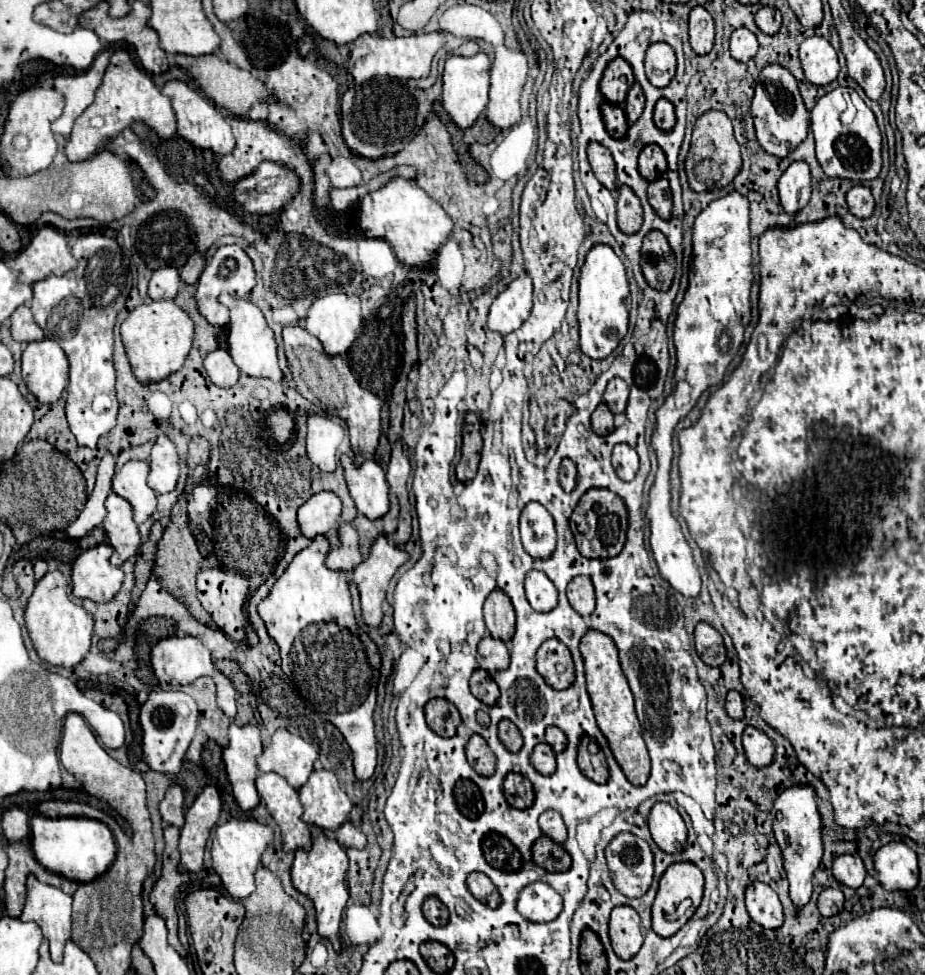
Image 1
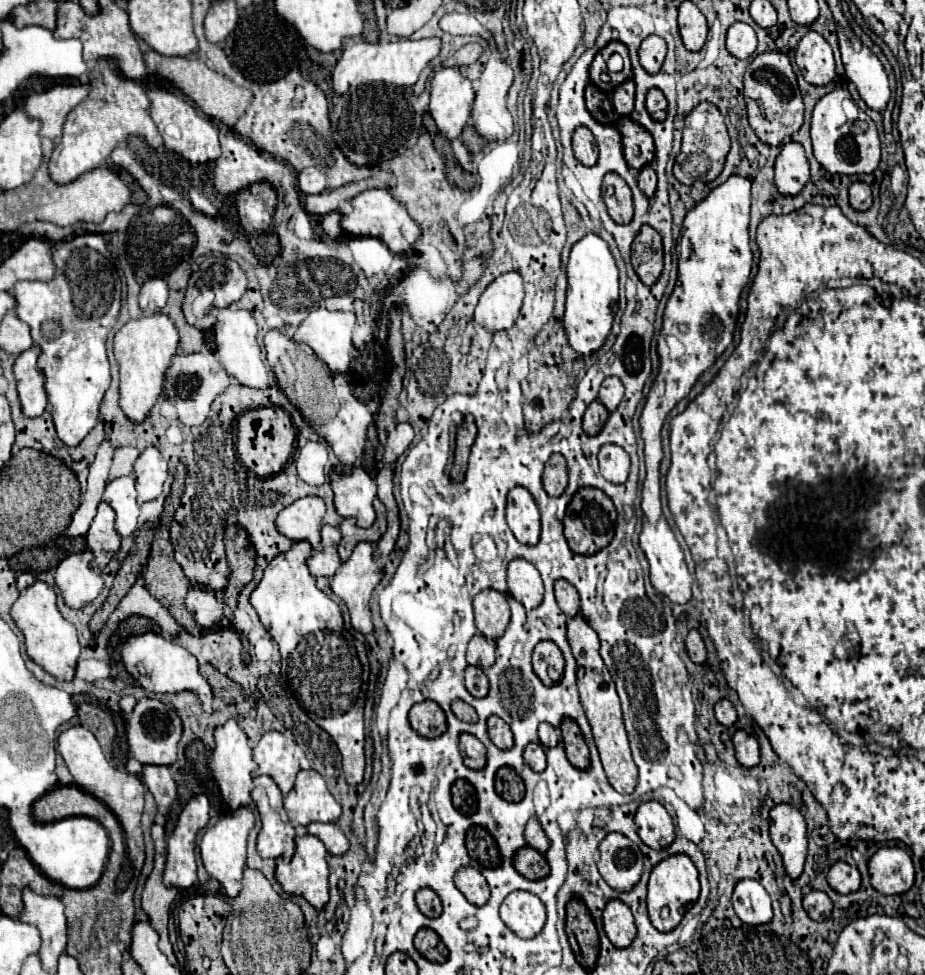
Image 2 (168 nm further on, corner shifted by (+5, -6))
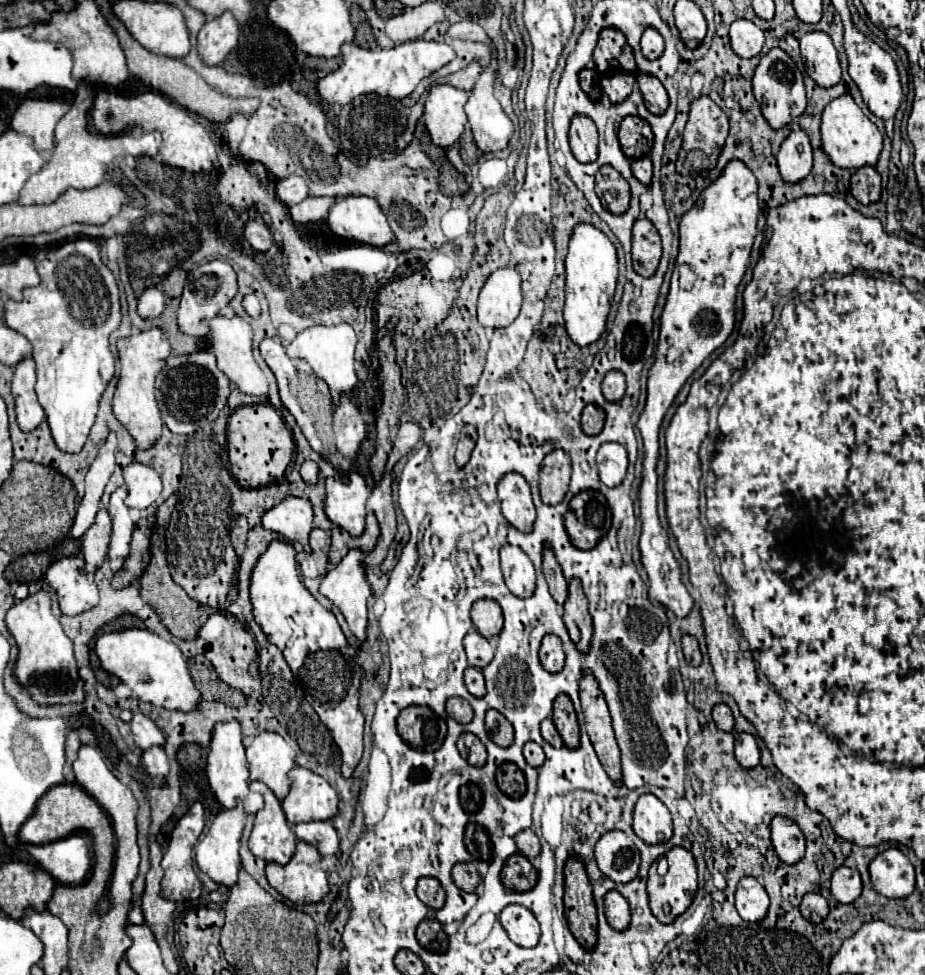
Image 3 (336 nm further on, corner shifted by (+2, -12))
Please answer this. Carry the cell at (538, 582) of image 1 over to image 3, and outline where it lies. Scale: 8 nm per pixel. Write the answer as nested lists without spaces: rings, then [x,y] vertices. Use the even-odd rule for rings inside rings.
[[[501,547],[501,571],[509,591],[517,597],[531,597],[535,591],[535,569],[521,547]]]

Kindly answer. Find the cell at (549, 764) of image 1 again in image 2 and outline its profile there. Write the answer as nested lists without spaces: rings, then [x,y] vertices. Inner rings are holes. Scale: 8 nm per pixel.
[[[530,743],[524,749],[524,761],[534,769],[534,771],[544,771],[546,769],[546,753],[540,743]]]

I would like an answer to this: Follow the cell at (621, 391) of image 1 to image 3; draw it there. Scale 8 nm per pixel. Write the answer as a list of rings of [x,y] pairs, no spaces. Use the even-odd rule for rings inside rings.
[[[609,371],[601,383],[607,401],[619,401],[625,395],[625,375],[621,371]]]

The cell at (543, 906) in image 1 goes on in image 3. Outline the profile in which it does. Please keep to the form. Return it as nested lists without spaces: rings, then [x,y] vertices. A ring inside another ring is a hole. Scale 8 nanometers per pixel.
[[[519,905],[505,907],[499,919],[513,943],[521,947],[535,947],[535,943],[539,943],[539,923],[535,915],[527,911],[527,907],[519,907]]]

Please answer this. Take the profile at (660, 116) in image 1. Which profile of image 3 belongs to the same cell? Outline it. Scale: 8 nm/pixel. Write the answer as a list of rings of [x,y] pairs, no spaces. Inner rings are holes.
[[[637,73],[637,83],[639,83],[639,89],[643,93],[643,99],[645,99],[645,107],[655,113],[655,115],[661,115],[667,105],[669,105],[669,97],[667,97],[667,91],[665,87],[661,85],[661,81],[653,75],[645,75],[645,73]]]

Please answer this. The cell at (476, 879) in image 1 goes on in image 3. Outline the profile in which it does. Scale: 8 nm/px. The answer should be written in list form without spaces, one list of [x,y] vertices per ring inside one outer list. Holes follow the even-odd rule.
[[[457,863],[453,867],[453,871],[451,871],[451,877],[453,877],[453,881],[455,881],[455,885],[459,889],[469,891],[469,893],[473,893],[477,889],[479,881],[481,881],[479,871],[477,871],[477,867],[473,863]]]

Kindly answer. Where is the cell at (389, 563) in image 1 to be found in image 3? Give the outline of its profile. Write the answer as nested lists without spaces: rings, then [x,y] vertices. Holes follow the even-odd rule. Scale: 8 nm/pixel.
[[[349,551],[341,563],[329,569],[319,585],[319,593],[327,597],[343,617],[357,639],[365,639],[367,629],[367,597],[371,595],[363,571],[361,551]]]

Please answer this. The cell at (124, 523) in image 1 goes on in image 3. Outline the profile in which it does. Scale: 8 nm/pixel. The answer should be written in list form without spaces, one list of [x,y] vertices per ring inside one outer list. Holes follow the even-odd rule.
[[[101,509],[95,517],[95,523],[81,537],[81,551],[85,559],[85,571],[95,573],[97,567],[105,561],[107,547],[111,539],[111,517],[107,509]]]

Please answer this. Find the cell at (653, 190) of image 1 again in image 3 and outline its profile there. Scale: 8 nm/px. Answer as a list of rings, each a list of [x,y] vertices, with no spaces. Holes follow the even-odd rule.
[[[647,155],[631,161],[631,171],[643,185],[651,185],[651,169],[653,169],[653,165],[651,165],[651,159]]]

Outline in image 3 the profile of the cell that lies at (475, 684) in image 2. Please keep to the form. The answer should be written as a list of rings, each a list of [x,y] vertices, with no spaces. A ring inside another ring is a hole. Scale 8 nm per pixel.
[[[477,667],[465,669],[465,687],[473,697],[485,695],[485,679],[483,679],[483,673]]]

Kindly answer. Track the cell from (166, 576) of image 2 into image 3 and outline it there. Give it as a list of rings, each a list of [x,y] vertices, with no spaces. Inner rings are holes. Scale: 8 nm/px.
[[[171,495],[163,505],[157,507],[157,517],[155,517],[155,527],[153,527],[153,543],[151,543],[151,561],[145,569],[145,573],[141,575],[141,599],[151,605],[155,609],[155,613],[159,615],[161,623],[167,627],[167,631],[177,637],[177,639],[185,639],[185,641],[191,641],[197,637],[197,631],[199,627],[203,625],[201,621],[201,613],[199,613],[199,603],[195,603],[173,579],[171,579],[171,573],[169,573],[169,567],[167,567],[167,559],[165,559],[165,541],[163,541],[163,519],[159,519],[161,515],[171,515],[171,511],[175,509],[175,503],[177,503],[177,495]]]

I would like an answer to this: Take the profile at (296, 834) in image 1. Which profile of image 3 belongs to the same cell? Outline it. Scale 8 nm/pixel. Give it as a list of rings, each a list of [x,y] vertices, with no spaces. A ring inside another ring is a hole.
[[[253,781],[249,789],[261,793],[265,801],[265,807],[255,815],[253,831],[249,837],[249,849],[255,857],[267,863],[287,865],[295,853],[297,837],[285,819],[281,803],[273,795],[273,791],[259,781]]]

